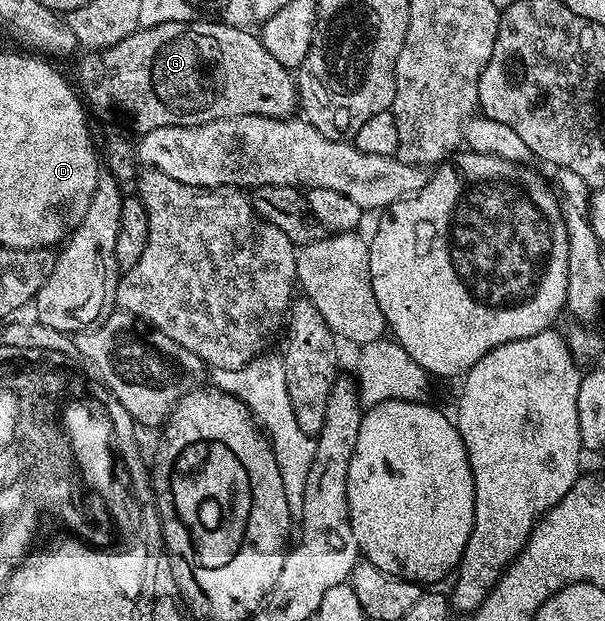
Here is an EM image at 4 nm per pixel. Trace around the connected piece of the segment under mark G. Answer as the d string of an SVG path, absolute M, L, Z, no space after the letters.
M196 18L139 28L124 38L124 42L116 42L101 50L90 50L94 52L88 53L78 64L77 84L89 111L102 116L115 104L139 124L139 129L148 132L160 126L200 126L237 116L271 116L277 120L293 117L300 101L291 69L280 66L280 62L264 50L261 39L255 33L253 36L230 24L213 24L210 21L213 19L202 19L206 20Z

